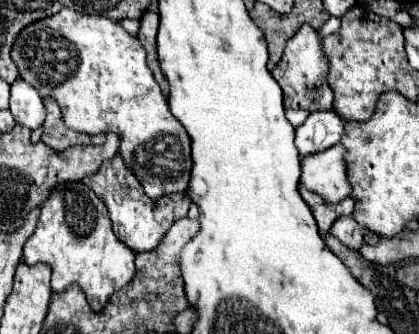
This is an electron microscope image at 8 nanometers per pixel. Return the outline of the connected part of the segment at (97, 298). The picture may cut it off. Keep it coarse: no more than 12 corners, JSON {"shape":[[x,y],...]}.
{"shape":[[84,183],[40,205],[24,263],[52,267],[100,311],[134,253]]}

